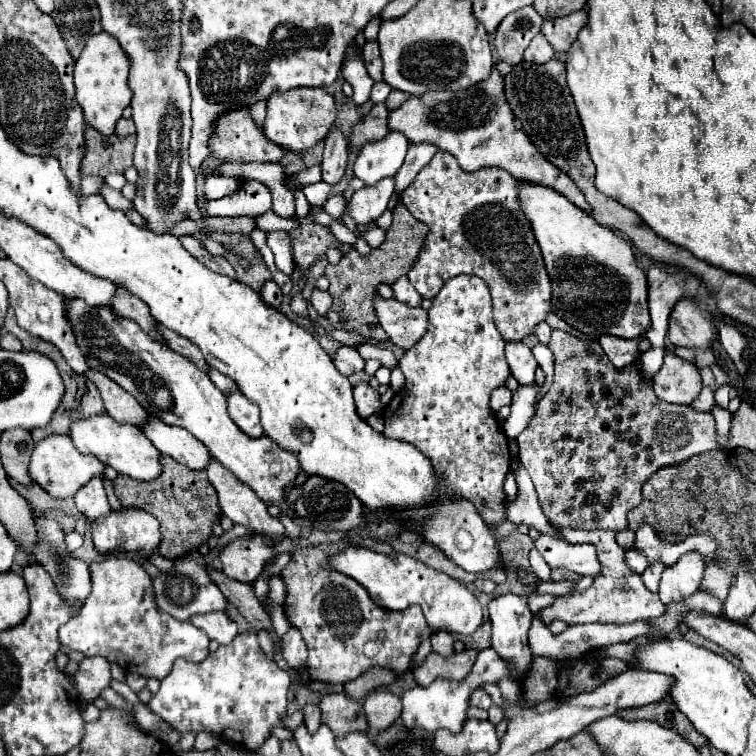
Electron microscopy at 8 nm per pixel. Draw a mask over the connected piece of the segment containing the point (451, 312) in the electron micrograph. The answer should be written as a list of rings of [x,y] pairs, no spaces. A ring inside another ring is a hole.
[[[455,276],[441,288],[441,292],[433,298],[433,306],[429,310],[429,328],[425,336],[405,352],[405,356],[399,360],[399,368],[403,370],[407,382],[383,410],[383,436],[413,444],[433,460],[435,470],[441,472],[445,480],[443,484],[469,498],[491,528],[503,524],[507,520],[503,480],[509,472],[511,454],[507,436],[503,434],[501,424],[489,408],[489,396],[495,388],[505,384],[511,372],[505,362],[505,340],[493,324],[491,294],[481,278]]]

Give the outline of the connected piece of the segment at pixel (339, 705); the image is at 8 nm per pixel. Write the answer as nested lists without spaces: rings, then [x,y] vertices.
[[[327,694],[321,698],[321,720],[333,730],[335,736],[345,736],[349,732],[365,732],[369,724],[365,720],[363,706],[349,698],[347,694]]]

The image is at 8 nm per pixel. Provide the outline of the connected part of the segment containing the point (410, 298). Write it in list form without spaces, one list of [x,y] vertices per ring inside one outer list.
[[[407,276],[399,278],[395,284],[393,284],[393,294],[399,302],[407,304],[407,306],[421,306],[423,302],[423,296],[411,286],[411,282],[407,280]]]

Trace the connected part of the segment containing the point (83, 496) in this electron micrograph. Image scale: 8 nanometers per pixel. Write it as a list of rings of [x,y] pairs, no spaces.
[[[95,478],[89,484],[85,484],[85,488],[81,488],[81,492],[77,492],[75,504],[77,504],[79,512],[83,516],[87,516],[89,520],[107,516],[111,512],[111,508],[109,508],[107,496],[105,496],[103,478]]]

